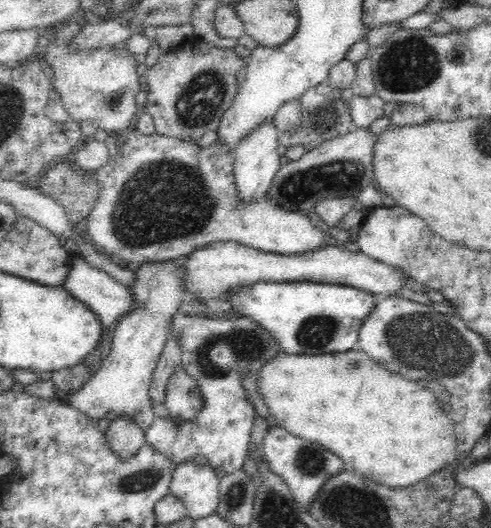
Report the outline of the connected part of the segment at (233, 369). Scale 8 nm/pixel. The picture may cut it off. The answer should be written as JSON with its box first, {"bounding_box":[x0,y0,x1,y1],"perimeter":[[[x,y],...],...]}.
{"bounding_box":[145,313,280,475],"perimeter":[[[177,313],[172,320],[170,338],[176,338],[180,342],[181,365],[185,369],[185,373],[198,382],[198,390],[200,390],[204,402],[201,406],[201,412],[193,421],[177,424],[171,417],[155,418],[151,426],[145,431],[146,442],[169,458],[169,461],[175,465],[191,458],[191,456],[203,454],[208,459],[207,464],[213,469],[221,468],[225,475],[239,471],[244,462],[250,440],[249,434],[251,434],[253,418],[255,418],[253,404],[249,404],[247,392],[241,388],[241,376],[257,378],[257,370],[260,370],[265,362],[280,354],[279,345],[273,341],[272,334],[257,325],[257,322],[251,321],[247,317],[237,316],[235,318],[202,318],[197,315]]]}

